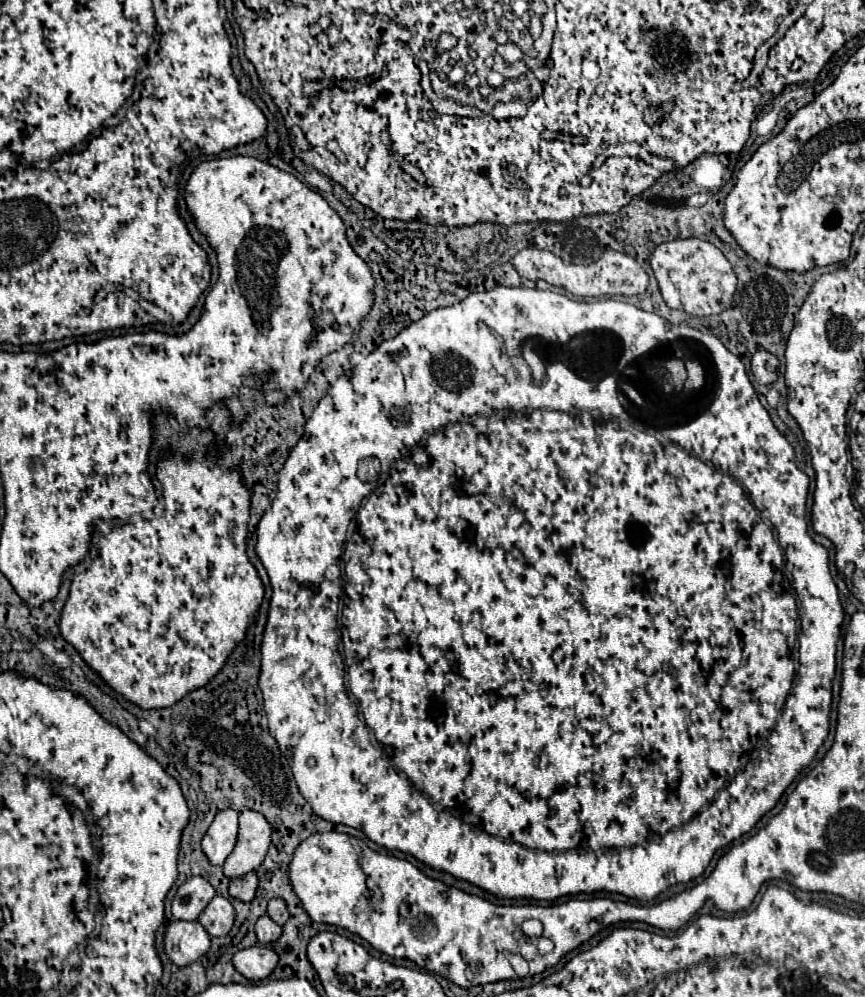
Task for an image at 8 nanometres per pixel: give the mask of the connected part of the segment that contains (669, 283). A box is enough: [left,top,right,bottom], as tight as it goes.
[651,237,737,317]

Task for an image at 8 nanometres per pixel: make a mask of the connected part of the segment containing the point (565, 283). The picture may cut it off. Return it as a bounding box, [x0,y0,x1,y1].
[511,246,649,297]

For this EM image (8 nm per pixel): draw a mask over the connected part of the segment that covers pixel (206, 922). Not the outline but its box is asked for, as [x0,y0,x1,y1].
[197,895,235,937]

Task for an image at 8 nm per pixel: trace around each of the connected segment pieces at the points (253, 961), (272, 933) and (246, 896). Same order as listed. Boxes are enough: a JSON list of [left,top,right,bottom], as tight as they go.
[[231,945,279,981],[255,915,281,945],[229,871,259,903]]

